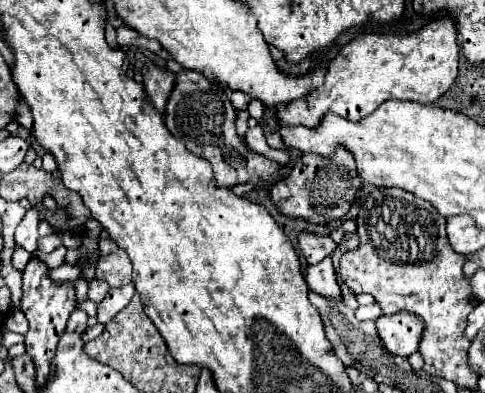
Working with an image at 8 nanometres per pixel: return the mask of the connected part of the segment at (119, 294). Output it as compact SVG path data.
M127 283L123 287L117 289L109 289L109 293L105 295L105 299L97 305L97 321L101 325L107 325L135 295L135 285Z

